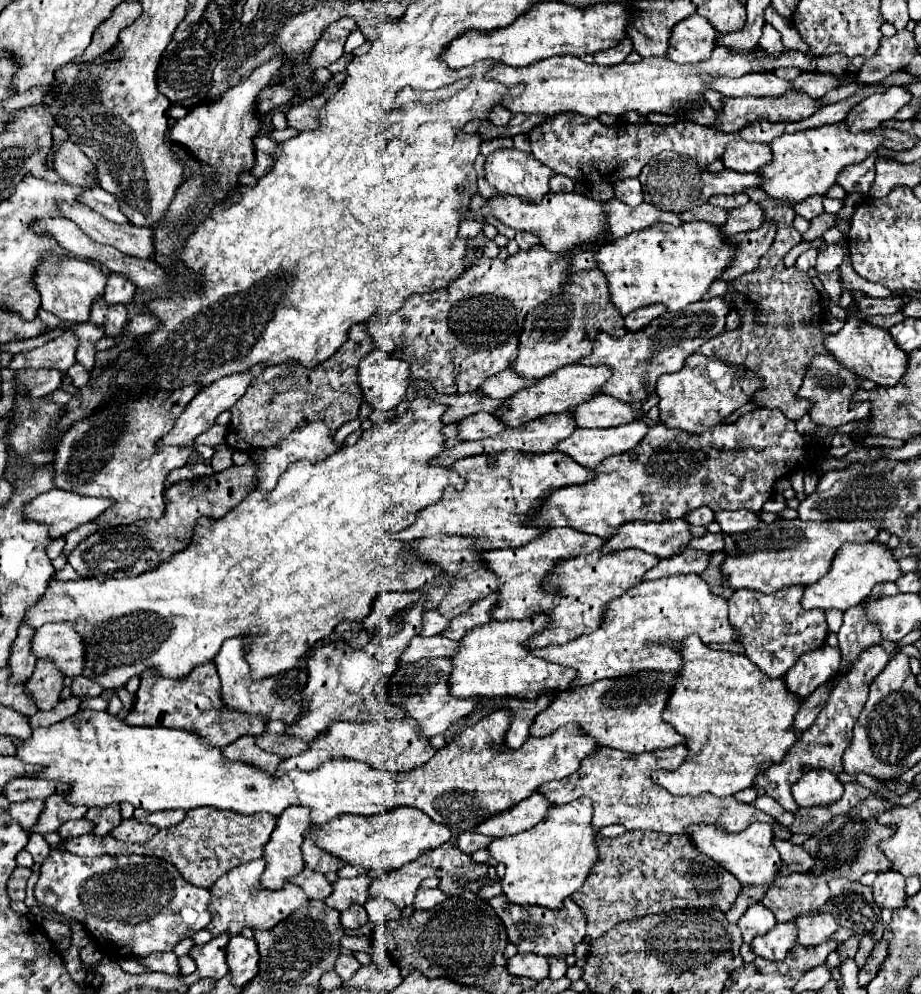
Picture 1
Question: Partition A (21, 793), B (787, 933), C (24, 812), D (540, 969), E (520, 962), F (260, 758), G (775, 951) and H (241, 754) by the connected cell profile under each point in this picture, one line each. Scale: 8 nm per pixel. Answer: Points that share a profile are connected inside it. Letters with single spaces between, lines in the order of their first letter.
A
B G
C
D E
F H

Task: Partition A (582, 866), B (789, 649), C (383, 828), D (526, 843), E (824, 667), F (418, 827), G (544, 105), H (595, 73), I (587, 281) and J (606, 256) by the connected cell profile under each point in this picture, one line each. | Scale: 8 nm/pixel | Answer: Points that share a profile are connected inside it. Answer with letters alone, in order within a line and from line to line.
A D
B
C F
E
G H
I
J

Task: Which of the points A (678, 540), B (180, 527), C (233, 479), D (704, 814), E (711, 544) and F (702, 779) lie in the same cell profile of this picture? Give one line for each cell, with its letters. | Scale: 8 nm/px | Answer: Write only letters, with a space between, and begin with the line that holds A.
A
B C
D
E
F

